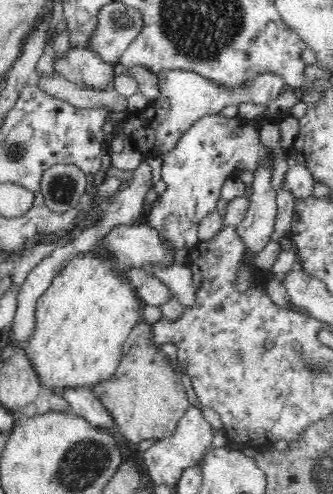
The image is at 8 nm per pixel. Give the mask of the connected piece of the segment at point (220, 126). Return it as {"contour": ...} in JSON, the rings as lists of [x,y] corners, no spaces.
{"contour":[[[209,114],[200,118],[192,128],[189,128],[176,144],[162,155],[161,179],[166,182],[166,189],[153,204],[146,206],[141,217],[148,227],[158,233],[158,239],[162,239],[164,255],[174,259],[174,254],[188,248],[190,251],[199,241],[196,226],[204,220],[204,217],[216,209],[216,202],[220,196],[223,181],[228,178],[237,177],[238,172],[243,169],[254,174],[254,166],[264,160],[266,148],[260,141],[259,119],[240,119],[240,117],[227,118],[222,114]]]}

